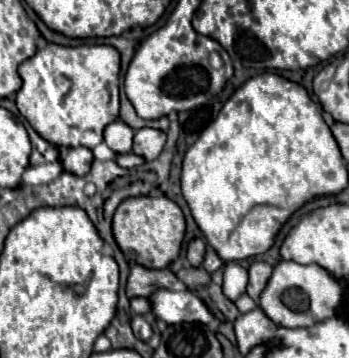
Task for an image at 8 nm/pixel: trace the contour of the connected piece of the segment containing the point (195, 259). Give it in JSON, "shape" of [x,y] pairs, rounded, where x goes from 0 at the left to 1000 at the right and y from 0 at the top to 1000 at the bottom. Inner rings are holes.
{"shape":[[[556,665],[556,670],[539,676],[533,721],[539,721],[539,732],[550,743],[573,743],[579,737],[579,726],[585,726],[585,693],[590,693],[590,682],[585,682],[579,665]]]}

